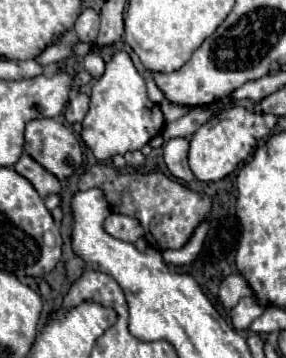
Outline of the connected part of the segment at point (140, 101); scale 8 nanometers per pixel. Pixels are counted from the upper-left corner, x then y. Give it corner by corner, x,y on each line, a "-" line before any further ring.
118,52
106,64
106,72
92,86
90,110
82,120
82,140
96,156
96,160
106,162
116,154
126,154
130,150
140,150
156,134
162,132
164,116
160,106
150,102
146,94
146,82
134,68
126,52

